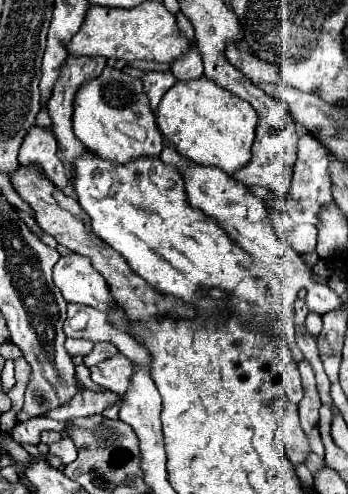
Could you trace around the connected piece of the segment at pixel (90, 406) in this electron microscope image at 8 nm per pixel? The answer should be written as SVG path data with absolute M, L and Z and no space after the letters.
M79 390L67 404L51 408L45 418L53 418L59 422L65 422L75 416L93 416L101 414L107 406L117 402L117 394L113 392L93 392L93 390Z

